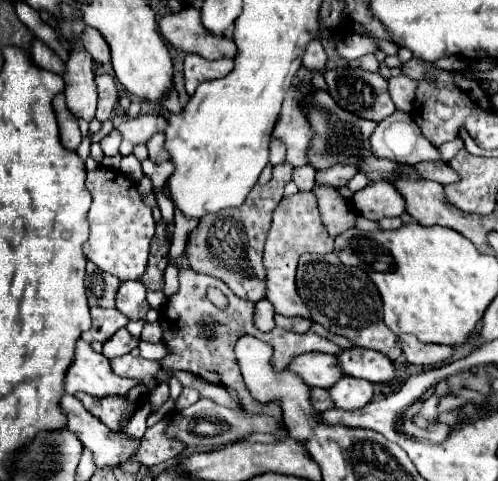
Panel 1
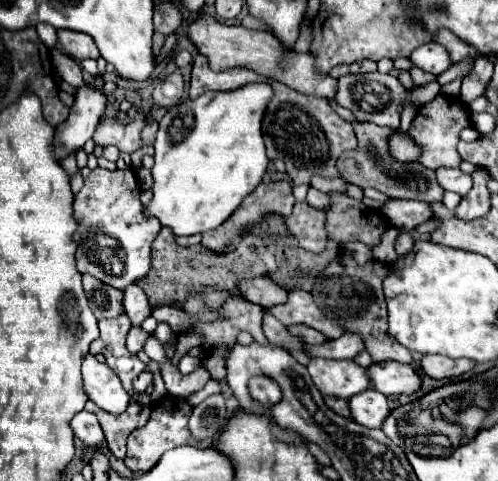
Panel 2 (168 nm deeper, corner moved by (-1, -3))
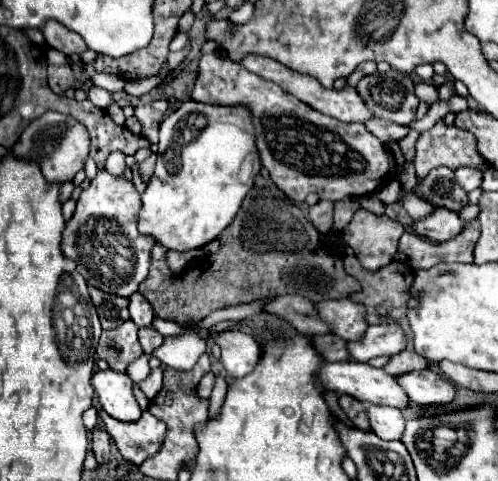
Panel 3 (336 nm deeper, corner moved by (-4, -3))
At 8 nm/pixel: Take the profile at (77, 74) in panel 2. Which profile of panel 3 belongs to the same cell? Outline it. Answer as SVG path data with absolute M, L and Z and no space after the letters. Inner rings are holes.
M92 86L92 88L88 90L88 98L90 98L90 102L92 102L94 106L98 106L98 108L102 108L102 110L106 110L106 108L112 104L110 92L106 92L106 90L98 88L98 86Z

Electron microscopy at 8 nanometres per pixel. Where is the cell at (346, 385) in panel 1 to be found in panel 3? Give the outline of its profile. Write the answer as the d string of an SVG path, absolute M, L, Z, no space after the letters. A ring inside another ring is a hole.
M370 404L366 408L368 412L368 420L370 420L370 428L376 436L384 438L384 440L400 440L402 432L404 432L404 416L400 414L398 408L388 408L388 406L378 406L378 404Z

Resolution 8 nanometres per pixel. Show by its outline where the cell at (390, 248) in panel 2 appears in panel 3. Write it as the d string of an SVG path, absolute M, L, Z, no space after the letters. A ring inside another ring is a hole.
M478 218L466 222L464 232L446 242L432 242L418 234L404 232L398 244L398 252L406 254L414 262L414 268L432 268L438 262L472 262L472 250L478 236Z

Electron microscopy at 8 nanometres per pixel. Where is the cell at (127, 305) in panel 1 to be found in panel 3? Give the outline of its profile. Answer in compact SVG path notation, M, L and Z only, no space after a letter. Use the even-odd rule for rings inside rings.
M134 292L130 296L130 318L136 322L136 326L150 326L154 320L154 312L152 306L148 304L148 300L144 300L144 296L140 296L140 292Z

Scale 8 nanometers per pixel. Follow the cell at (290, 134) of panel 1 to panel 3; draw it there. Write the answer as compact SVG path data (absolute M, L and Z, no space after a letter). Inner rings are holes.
M218 54L200 58L192 100L248 106L254 116L256 146L260 150L262 166L270 172L274 184L292 200L302 202L312 192L324 192L320 198L332 202L348 196L364 196L372 194L382 180L388 180L390 176L384 142L370 134L364 124L344 124L332 116L320 114L274 82L244 70L230 58Z

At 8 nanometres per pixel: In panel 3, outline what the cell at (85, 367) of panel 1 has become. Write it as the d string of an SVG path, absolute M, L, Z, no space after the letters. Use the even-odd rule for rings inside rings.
M112 368L96 370L90 384L96 390L100 406L112 418L122 422L136 422L140 418L142 410L132 394L132 380L128 374L120 374Z

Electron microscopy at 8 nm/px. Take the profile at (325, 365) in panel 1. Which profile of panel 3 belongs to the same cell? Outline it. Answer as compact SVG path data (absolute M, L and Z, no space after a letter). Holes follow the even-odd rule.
M326 362L320 368L320 380L328 390L334 390L338 394L350 394L360 402L386 404L386 406L396 406L396 408L408 406L408 396L396 384L394 376L388 376L382 368L374 368L364 362Z

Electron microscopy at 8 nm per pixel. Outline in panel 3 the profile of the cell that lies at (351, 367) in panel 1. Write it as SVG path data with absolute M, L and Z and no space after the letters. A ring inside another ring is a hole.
M428 368L396 376L396 382L404 386L404 392L414 404L448 404L454 398L454 386Z

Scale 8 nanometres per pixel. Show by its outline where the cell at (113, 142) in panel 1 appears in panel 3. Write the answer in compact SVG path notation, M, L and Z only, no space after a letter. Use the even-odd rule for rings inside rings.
M112 152L110 156L108 156L108 160L106 160L106 170L108 172L112 172L114 176L122 176L122 172L124 172L124 154L122 152Z

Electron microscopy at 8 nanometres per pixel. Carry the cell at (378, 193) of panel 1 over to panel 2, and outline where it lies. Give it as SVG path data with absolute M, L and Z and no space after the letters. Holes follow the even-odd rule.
M389 200L385 202L381 212L389 218L389 222L395 228L405 230L405 232L411 232L419 224L429 222L433 218L431 206L417 200Z

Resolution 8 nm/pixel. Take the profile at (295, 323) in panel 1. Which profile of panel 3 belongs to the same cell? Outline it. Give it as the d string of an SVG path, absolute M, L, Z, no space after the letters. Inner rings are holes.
M318 334L318 336L312 336L312 344L318 350L318 354L322 354L328 362L348 360L346 340L342 340L336 334Z

